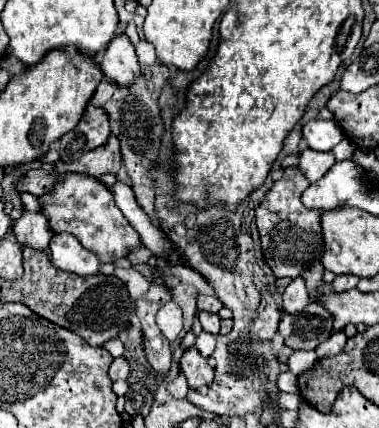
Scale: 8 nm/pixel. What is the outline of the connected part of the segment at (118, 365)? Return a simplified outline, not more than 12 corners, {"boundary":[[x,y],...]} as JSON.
{"boundary":[[115,358],[109,366],[109,378],[127,380],[129,364]]}

